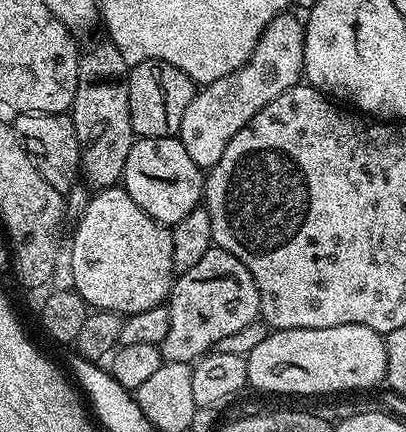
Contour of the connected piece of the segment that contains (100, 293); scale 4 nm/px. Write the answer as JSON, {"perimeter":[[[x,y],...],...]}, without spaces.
{"perimeter":[[[124,187],[96,190],[85,205],[77,230],[73,233],[73,246],[69,249],[69,273],[73,276],[72,288],[85,300],[85,304],[97,311],[128,315],[147,311],[162,304],[168,298],[175,280],[171,263],[171,232],[160,225],[147,211],[143,211],[129,198]]]}

